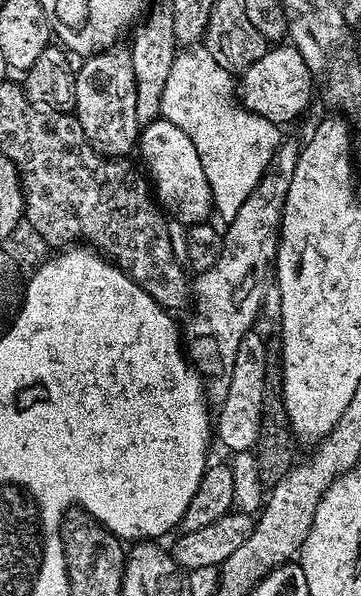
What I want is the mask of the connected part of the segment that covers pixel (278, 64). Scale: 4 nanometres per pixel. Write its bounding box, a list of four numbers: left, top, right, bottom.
[238,42,312,126]

